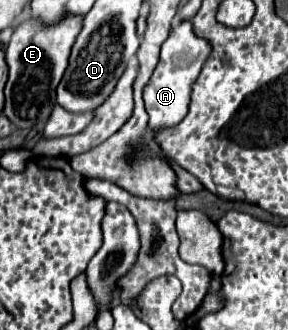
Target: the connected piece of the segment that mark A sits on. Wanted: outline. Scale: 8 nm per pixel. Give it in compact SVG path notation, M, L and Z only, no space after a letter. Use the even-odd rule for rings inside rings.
M179 21L169 37L165 39L165 43L161 45L161 61L157 65L157 69L153 71L149 83L143 89L143 99L145 99L145 109L149 113L149 127L161 129L161 127L171 127L177 125L189 109L191 103L191 91L193 91L193 83L199 77L205 61L211 55L211 43L203 37L199 37L193 29L193 23L187 21Z

